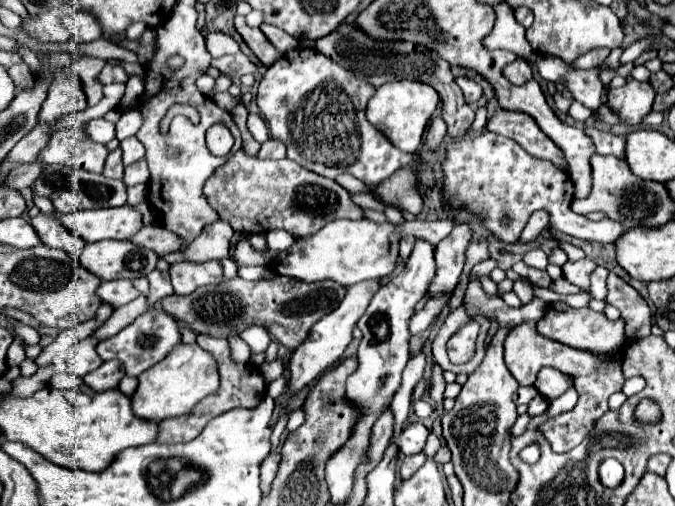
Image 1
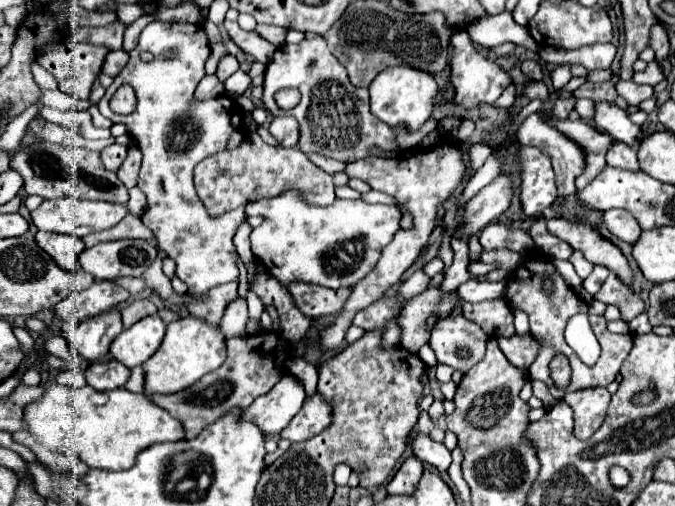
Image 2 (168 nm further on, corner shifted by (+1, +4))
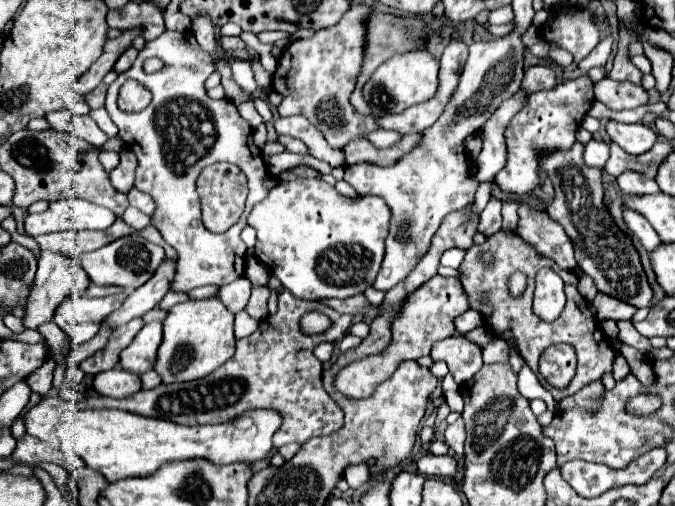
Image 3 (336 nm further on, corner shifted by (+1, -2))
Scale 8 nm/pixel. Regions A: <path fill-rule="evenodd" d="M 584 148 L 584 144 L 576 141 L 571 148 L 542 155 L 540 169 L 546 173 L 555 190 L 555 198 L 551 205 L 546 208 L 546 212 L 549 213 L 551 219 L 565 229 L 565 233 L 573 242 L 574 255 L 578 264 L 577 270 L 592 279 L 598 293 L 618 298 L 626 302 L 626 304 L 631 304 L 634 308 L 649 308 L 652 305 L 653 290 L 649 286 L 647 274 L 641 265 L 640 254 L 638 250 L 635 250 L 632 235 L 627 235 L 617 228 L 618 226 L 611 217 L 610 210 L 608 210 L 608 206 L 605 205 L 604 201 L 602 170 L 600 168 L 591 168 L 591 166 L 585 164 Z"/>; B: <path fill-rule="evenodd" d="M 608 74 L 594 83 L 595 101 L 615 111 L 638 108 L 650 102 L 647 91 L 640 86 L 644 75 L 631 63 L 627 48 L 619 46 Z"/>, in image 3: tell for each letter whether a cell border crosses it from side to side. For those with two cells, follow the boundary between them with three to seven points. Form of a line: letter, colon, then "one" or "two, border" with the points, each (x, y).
A: one
B: two, border (607, 77), (619, 81), (628, 80), (639, 85)

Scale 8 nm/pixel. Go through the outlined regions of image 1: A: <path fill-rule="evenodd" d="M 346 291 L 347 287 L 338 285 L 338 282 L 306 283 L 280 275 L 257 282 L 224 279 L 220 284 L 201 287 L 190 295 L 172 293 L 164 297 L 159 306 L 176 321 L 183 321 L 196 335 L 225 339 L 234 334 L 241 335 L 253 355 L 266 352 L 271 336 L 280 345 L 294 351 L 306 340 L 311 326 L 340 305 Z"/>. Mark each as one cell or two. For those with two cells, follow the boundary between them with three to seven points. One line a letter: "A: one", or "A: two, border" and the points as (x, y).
A: two, border (241, 334), (250, 324), (256, 324), (261, 325), (271, 335)

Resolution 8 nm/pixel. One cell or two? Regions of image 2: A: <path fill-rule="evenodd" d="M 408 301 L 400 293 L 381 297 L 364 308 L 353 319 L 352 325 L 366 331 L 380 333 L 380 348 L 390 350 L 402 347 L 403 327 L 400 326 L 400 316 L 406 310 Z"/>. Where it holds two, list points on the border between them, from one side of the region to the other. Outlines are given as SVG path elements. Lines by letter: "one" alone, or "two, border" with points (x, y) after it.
A: one

